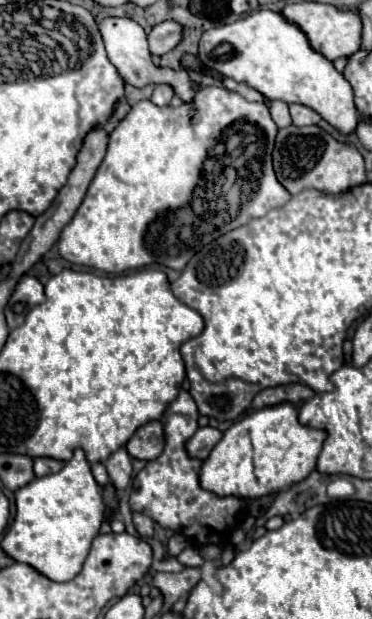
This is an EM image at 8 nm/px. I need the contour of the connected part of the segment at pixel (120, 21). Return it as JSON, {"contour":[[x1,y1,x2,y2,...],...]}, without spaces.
{"contour":[[105,17,99,21,99,31,103,35,105,41,105,49,107,49,107,57,109,61,119,69,121,77,135,87,143,87,147,83,169,83,175,87,175,93,183,99,183,101,191,101,195,91,191,89,191,79,187,75,187,71,173,71,173,69,161,69,157,65,153,65,149,47,147,47,147,35,143,31,143,27,129,19,129,17]]}

